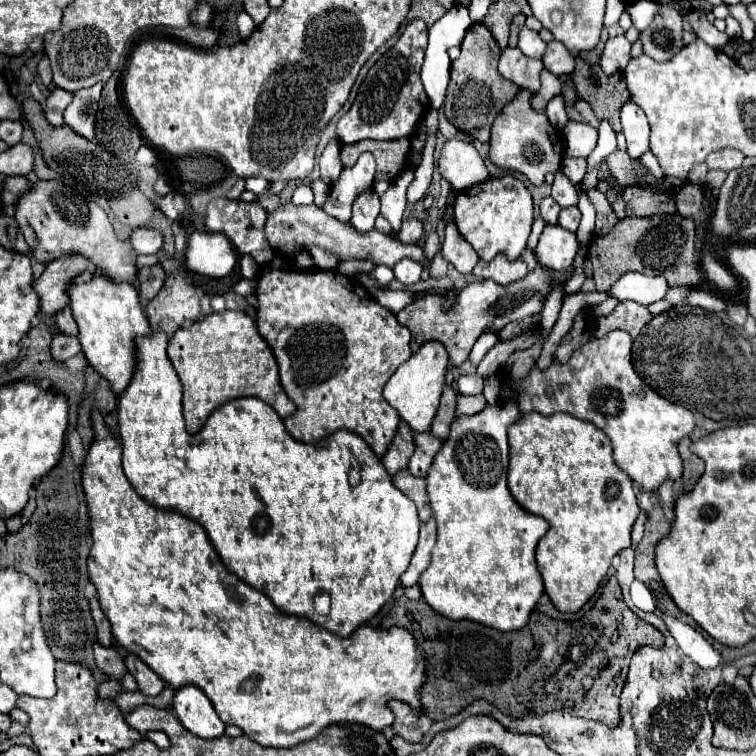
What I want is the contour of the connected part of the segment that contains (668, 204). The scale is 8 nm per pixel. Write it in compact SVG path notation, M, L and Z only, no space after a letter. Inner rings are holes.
M628 186L622 192L626 202L626 216L656 216L656 214L674 214L676 204L670 194L656 194L636 186Z

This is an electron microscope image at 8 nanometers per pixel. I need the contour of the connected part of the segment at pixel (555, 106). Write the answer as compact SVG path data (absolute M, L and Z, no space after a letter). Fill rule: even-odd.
M556 96L554 100L550 100L546 114L548 114L550 124L552 124L556 130L562 130L562 128L566 126L568 118L566 118L566 112L564 112L564 100L562 100L562 96Z

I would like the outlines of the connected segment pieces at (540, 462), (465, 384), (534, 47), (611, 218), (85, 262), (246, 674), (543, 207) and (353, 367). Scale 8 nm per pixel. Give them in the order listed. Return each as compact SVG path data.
M530 412L526 416L520 416L518 422L514 422L510 428L508 428L508 443L509 443L509 466L508 466L508 488L514 496L514 500L528 512L536 514L536 516L542 516L544 520L548 520L550 524L550 530L540 538L538 546L536 546L536 562L538 562L538 570L542 574L542 580L544 580L544 592L550 596L552 604L560 610L560 612L578 612L592 596L594 592L598 590L600 582L604 580L610 564L612 564L612 558L624 550L624 548L630 548L630 530L638 518L638 500L636 500L636 488L632 484L632 480L614 464L612 460L612 446L610 446L610 440L608 436L596 428L594 424L586 422L586 420L578 420L570 414L552 414L552 416L542 416L538 412Z
M462 374L456 384L458 384L458 392L460 394L474 396L474 394L482 394L484 380L478 374Z
M522 28L520 30L520 42L518 48L526 54L526 56L534 56L534 58L542 58L542 52L546 50L546 42L538 36L538 32L530 30L530 28Z
M588 190L586 192L586 196L590 198L590 202L594 204L594 208L596 208L596 234L598 236L602 236L602 234L606 234L606 232L610 232L610 228L614 228L614 224L618 222L618 218L616 218L616 214L614 214L614 210L612 210L612 206L610 206L610 202L606 200L606 196L600 192L600 190Z
M66 254L56 260L52 260L44 274L34 282L34 290L40 296L40 308L44 314L56 314L68 304L66 288L72 280L72 276L80 272L96 272L96 266L86 256Z
M92 412L92 420L94 420L94 430L96 430L96 440L94 440L92 448L88 450L84 470L82 470L82 488L84 488L86 504L88 504L88 510L90 510L92 540L94 540L92 552L90 552L90 558L88 558L88 572L90 572L90 580L98 588L102 610L112 624L114 640L120 646L124 646L128 652L136 654L142 662L146 662L166 684L170 684L174 688L180 688L180 686L186 686L186 684L194 684L194 686L202 688L224 724L234 724L234 726L242 728L242 732L250 740L254 740L262 746L274 746L274 748L296 746L300 742L312 740L312 736L318 736L318 732L322 732L322 728L326 728L326 724L338 724L338 722L356 722L356 724L364 724L372 730L382 732L386 726L390 726L394 722L394 714L386 706L386 702L392 700L392 698L406 700L414 711L420 711L420 690L426 684L426 656L422 654L424 650L416 644L416 638L412 636L410 630L398 628L398 626L388 628L388 630L360 626L350 636L342 638L342 636L334 636L332 632L312 624L308 618L288 616L288 614L280 612L266 594L248 586L244 580L240 580L238 576L234 576L232 572L226 570L226 566L218 558L216 550L212 548L204 528L198 522L194 522L194 520L190 520L182 514L176 514L176 512L158 510L136 494L136 490L132 488L132 484L128 482L128 478L122 470L120 442L106 428L100 412Z
M546 196L542 202L540 202L540 216L544 218L546 224L556 224L558 222L558 204L554 204L554 200L550 196Z
M258 268L256 284L256 326L260 336L272 348L278 368L280 384L288 398L296 404L296 412L284 418L284 426L300 442L316 442L328 434L346 428L362 436L376 456L382 456L394 438L400 414L384 400L382 388L396 368L412 356L410 330L402 326L396 316L380 306L354 276L344 276L338 270L298 270L298 268Z

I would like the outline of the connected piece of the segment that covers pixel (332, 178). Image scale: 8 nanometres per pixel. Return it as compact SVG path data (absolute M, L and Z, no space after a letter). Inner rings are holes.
M336 138L326 146L324 154L320 156L318 166L320 166L320 178L322 178L326 184L336 182L336 178L340 176L340 170L342 170L342 162L340 162L340 144L338 144Z

